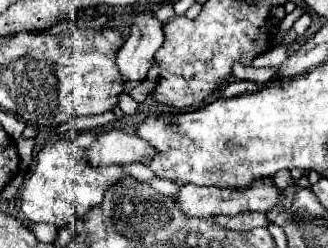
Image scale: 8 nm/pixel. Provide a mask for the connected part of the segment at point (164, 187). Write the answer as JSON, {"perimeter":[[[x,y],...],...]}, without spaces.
{"perimeter":[[[152,179],[150,185],[154,189],[158,189],[160,193],[164,193],[164,195],[176,195],[180,191],[178,183],[172,183],[172,181],[166,181],[166,179]]]}

